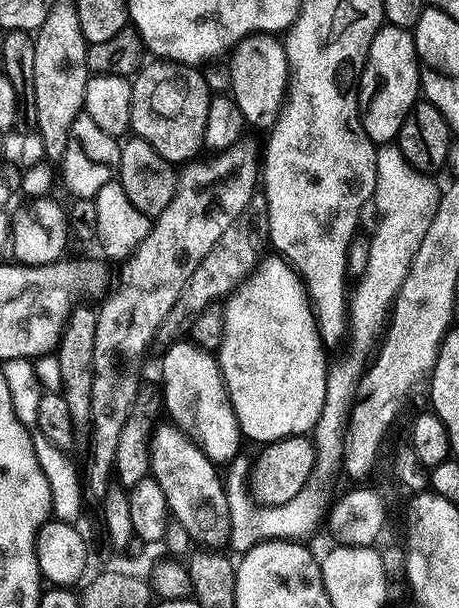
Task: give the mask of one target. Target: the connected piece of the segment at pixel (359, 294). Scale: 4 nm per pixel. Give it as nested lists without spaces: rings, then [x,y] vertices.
[[[378,147],[377,185],[372,199],[372,203],[377,204],[377,229],[369,236],[371,258],[367,258],[367,270],[356,281],[357,289],[354,292],[352,289],[351,299],[347,304],[347,339],[340,349],[342,352],[337,357],[332,357],[329,366],[323,414],[319,414],[319,422],[311,433],[313,449],[317,452],[313,473],[303,490],[299,490],[299,494],[291,498],[291,502],[271,508],[269,525],[273,532],[297,532],[302,538],[308,538],[320,524],[322,527],[326,519],[327,509],[331,504],[328,484],[332,482],[333,475],[340,473],[343,468],[345,436],[349,427],[349,415],[357,400],[359,382],[365,377],[365,370],[375,355],[389,309],[407,278],[411,262],[419,250],[419,242],[423,242],[423,234],[427,234],[437,213],[439,187],[437,188],[433,180],[436,179],[432,175],[407,163],[400,148]]]

